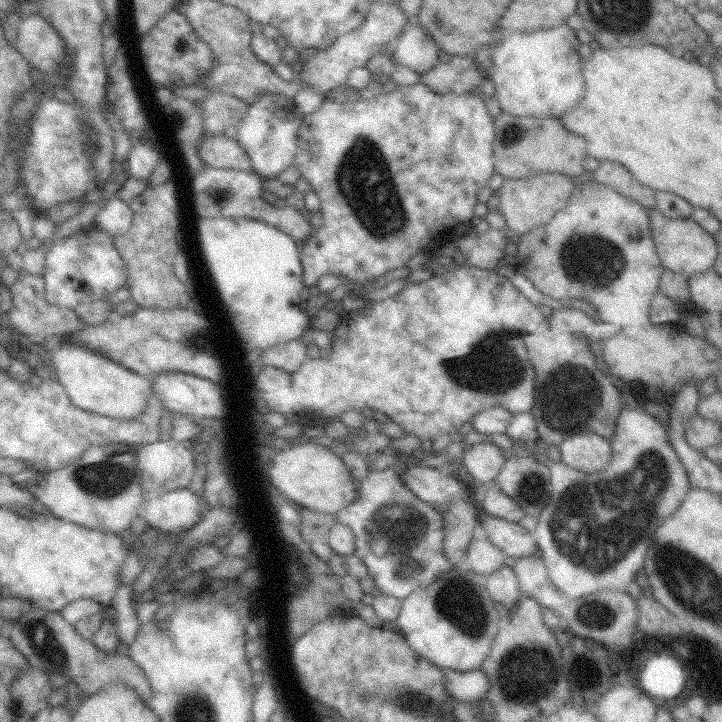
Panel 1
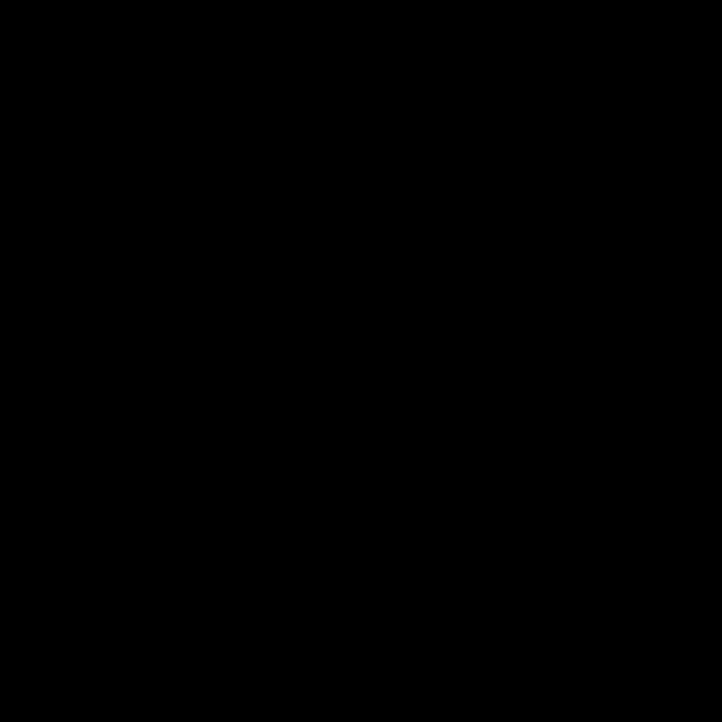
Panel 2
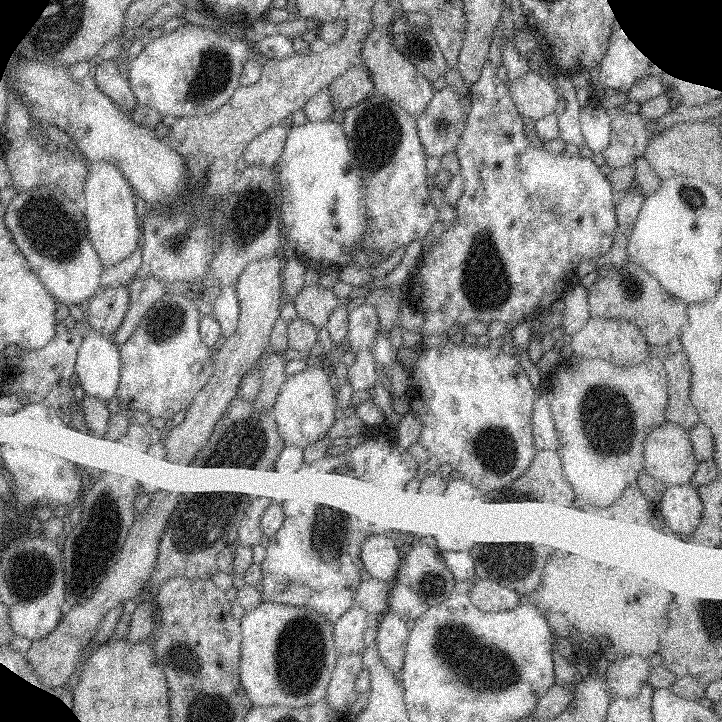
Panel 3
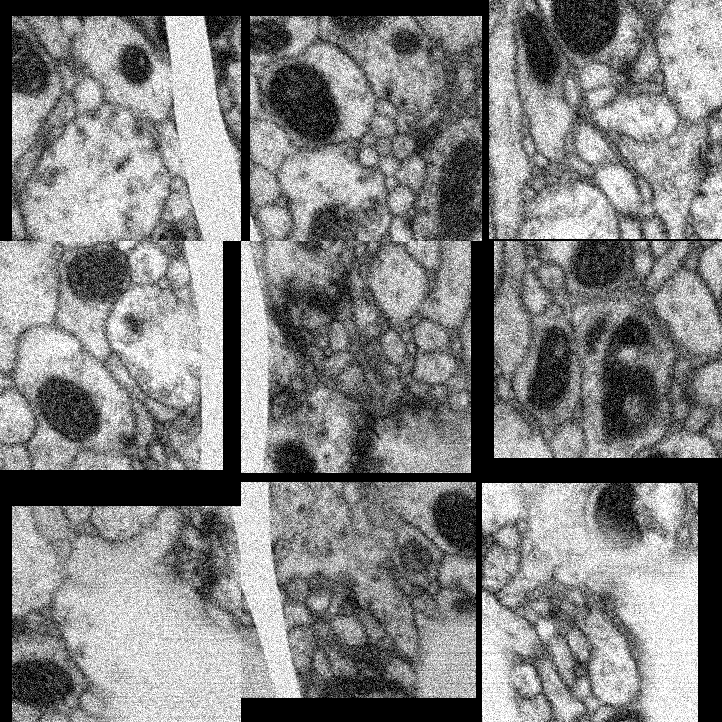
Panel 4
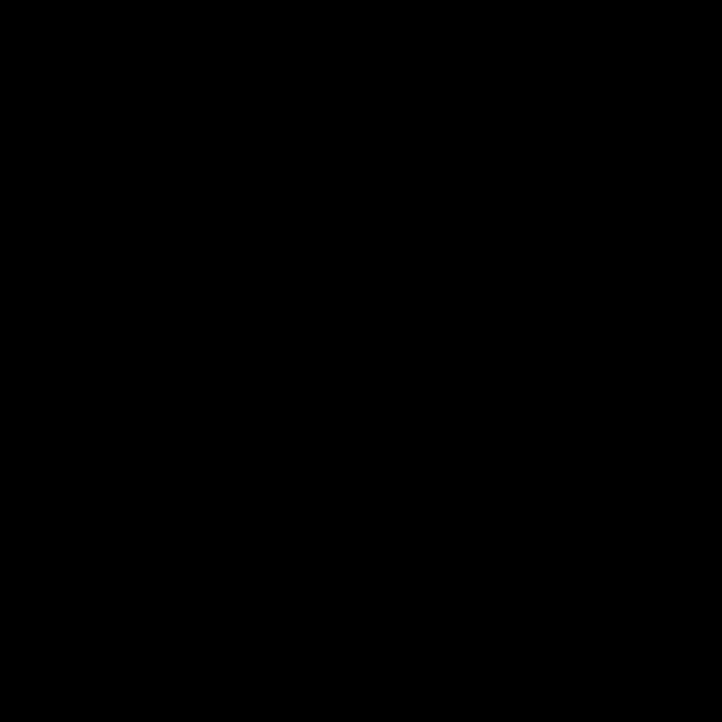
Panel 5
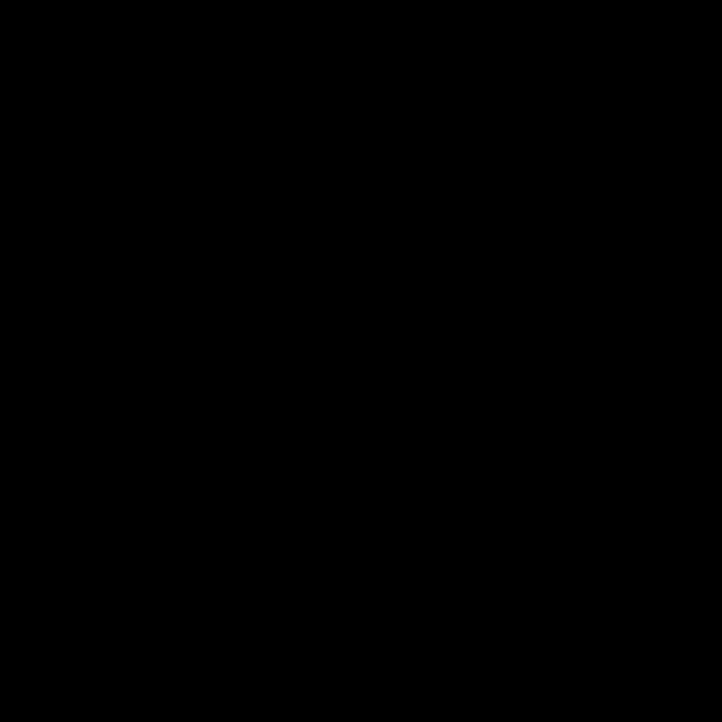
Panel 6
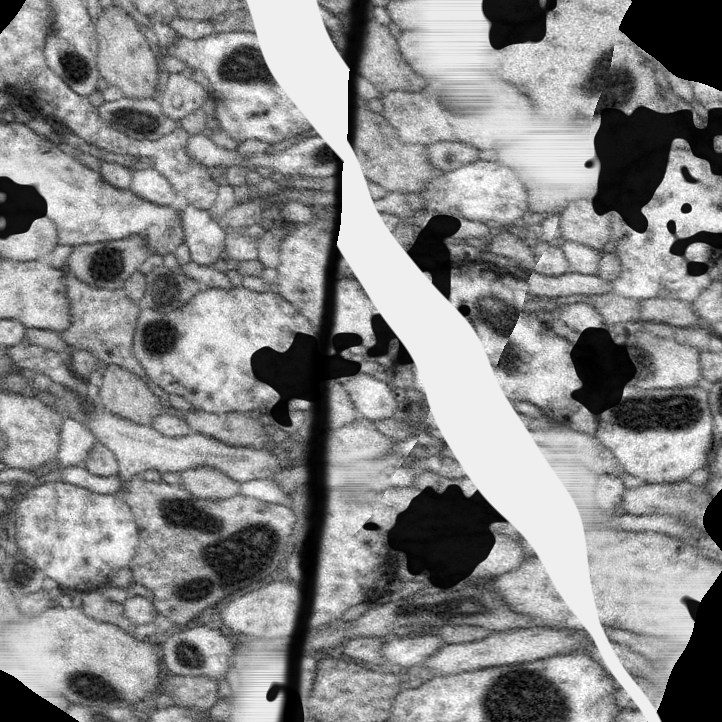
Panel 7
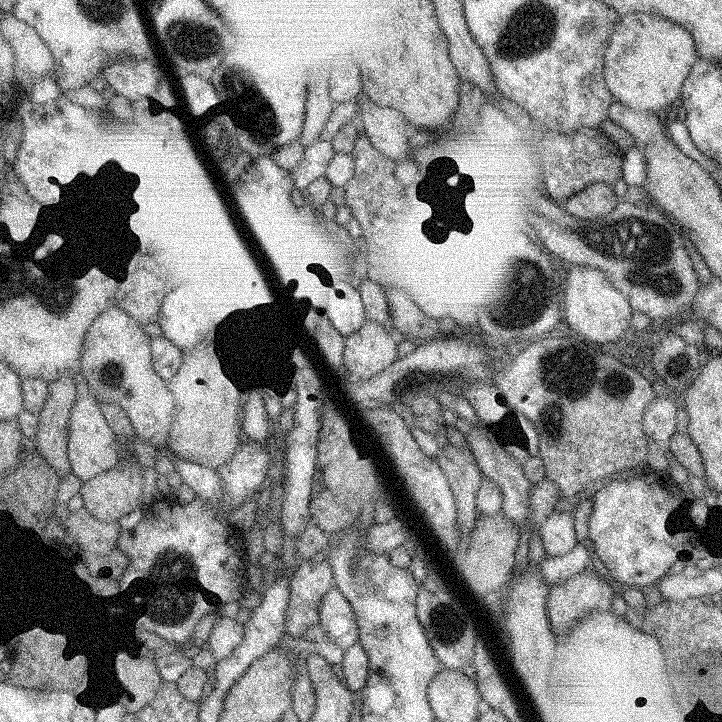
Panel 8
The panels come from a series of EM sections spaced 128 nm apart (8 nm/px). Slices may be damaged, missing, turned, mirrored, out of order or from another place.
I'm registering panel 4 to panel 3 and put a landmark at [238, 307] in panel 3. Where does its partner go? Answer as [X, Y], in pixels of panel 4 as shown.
[531, 307]

